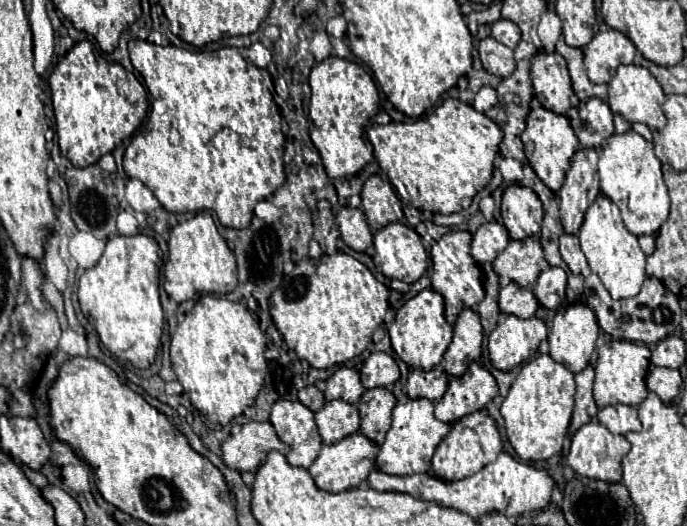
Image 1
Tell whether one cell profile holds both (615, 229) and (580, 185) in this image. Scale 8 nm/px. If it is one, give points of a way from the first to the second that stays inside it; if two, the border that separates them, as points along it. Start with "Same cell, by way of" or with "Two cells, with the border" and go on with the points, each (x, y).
Two cells, with the border (578, 234), (584, 222), (584, 213), (601, 192)

